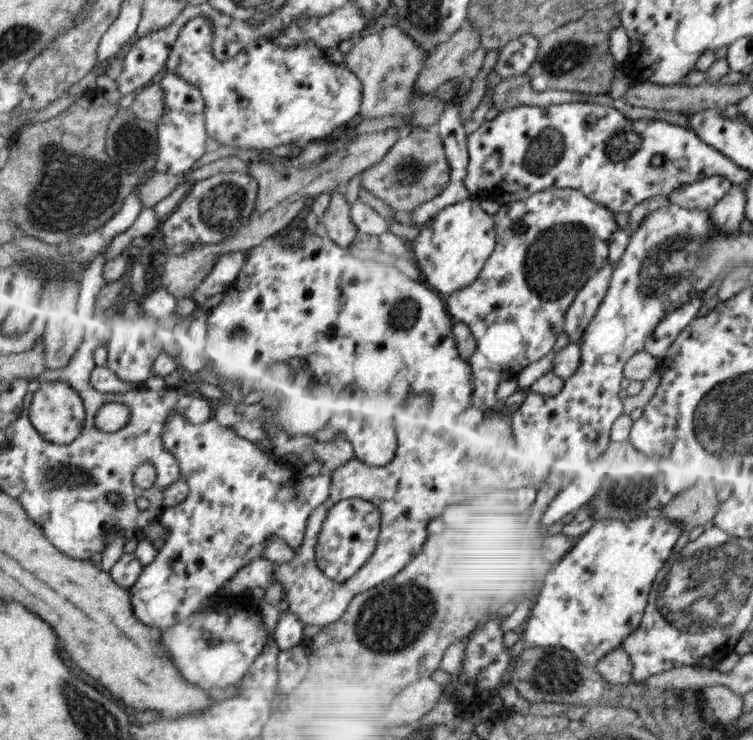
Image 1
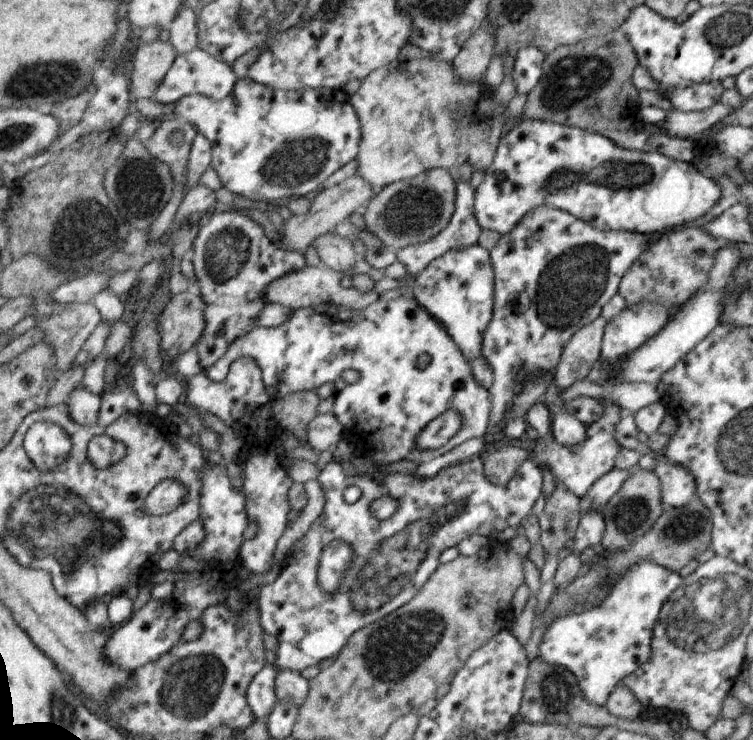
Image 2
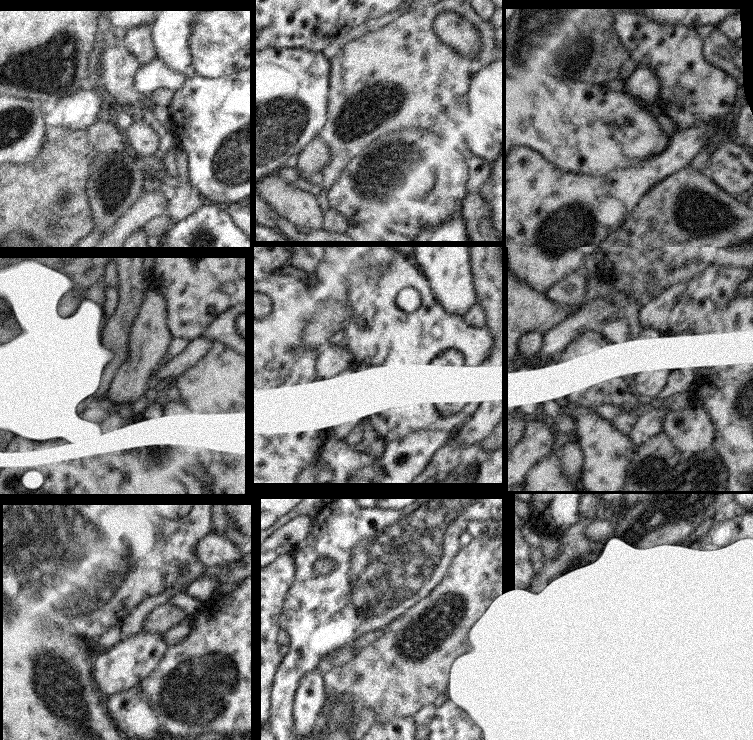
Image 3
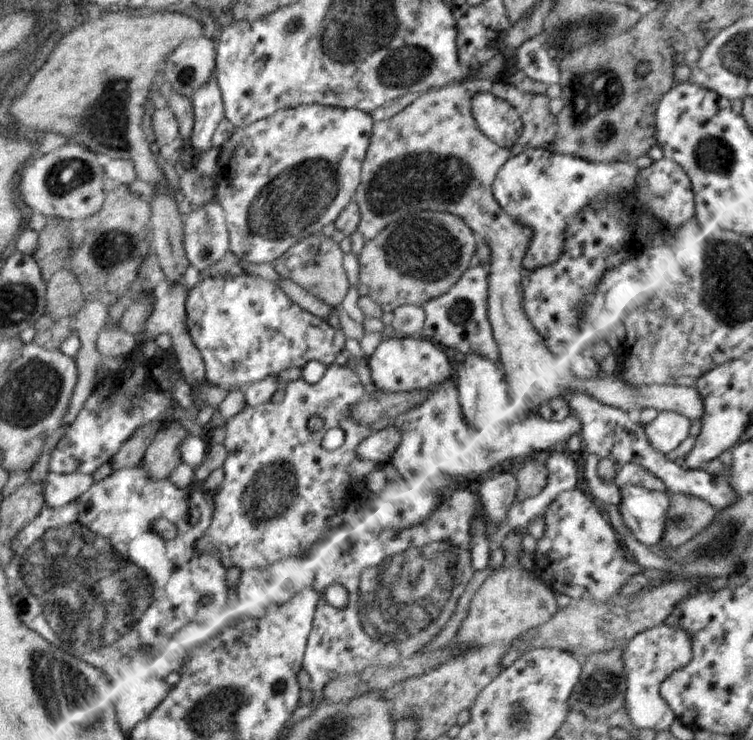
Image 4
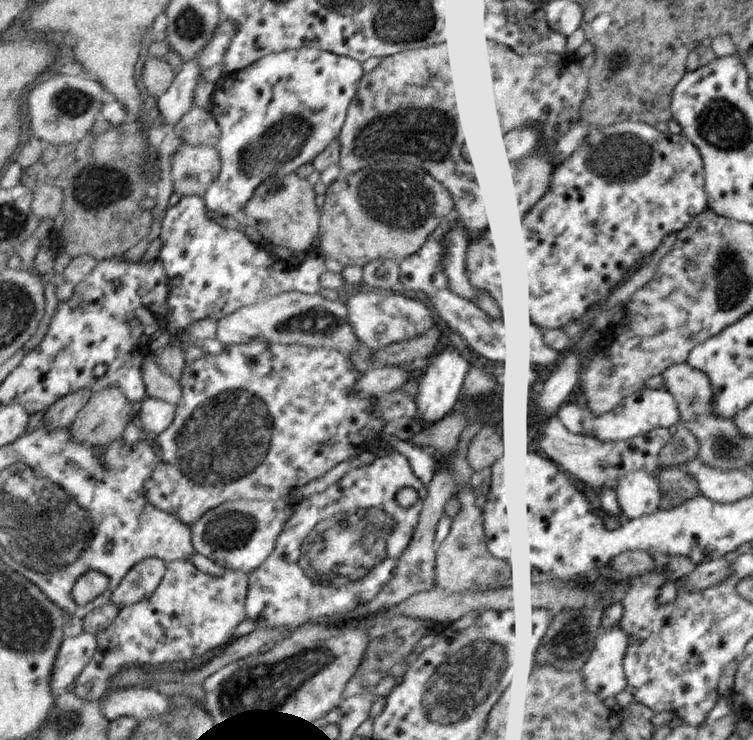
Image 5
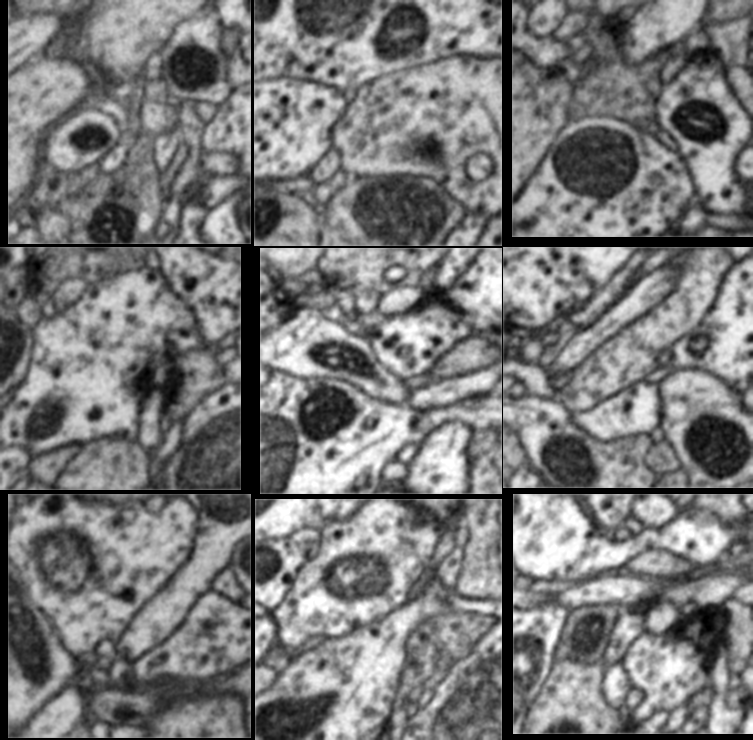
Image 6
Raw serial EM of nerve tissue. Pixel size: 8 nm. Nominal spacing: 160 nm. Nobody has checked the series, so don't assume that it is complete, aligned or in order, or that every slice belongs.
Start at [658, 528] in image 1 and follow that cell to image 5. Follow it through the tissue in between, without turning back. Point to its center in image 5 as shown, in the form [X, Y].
[604, 675]

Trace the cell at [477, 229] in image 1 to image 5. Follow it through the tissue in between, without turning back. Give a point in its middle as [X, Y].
[441, 390]

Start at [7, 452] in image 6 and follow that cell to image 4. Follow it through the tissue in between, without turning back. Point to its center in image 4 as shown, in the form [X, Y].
[60, 489]

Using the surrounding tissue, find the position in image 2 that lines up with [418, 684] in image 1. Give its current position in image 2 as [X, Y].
[422, 714]

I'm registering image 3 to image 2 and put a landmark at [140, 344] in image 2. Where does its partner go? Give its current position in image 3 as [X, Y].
[116, 332]

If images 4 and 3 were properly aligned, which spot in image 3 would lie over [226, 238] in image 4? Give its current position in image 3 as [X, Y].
[182, 189]

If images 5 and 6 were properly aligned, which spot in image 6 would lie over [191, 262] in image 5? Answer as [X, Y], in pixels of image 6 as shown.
[188, 287]

